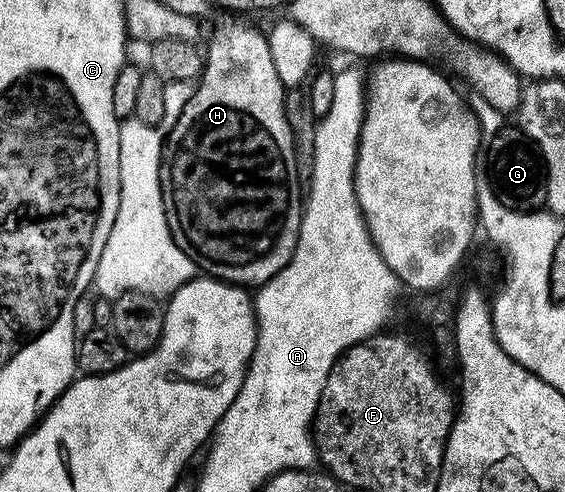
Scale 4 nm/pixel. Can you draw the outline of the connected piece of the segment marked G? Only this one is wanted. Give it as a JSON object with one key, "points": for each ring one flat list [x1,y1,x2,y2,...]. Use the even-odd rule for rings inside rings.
{"points":[[503,127,489,141,484,149,484,173,496,199,504,207,519,209,522,213,541,210,546,204,546,170,534,140,519,127]]}

